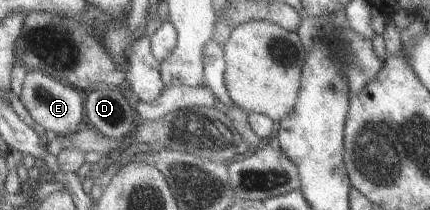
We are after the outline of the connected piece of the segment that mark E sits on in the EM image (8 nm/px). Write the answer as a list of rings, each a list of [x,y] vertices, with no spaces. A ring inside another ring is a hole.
[[[28,69],[22,81],[19,95],[20,103],[33,123],[38,123],[44,131],[52,131],[57,136],[74,133],[80,121],[84,120],[83,93],[76,88],[64,85],[56,78],[46,75],[42,70]]]

